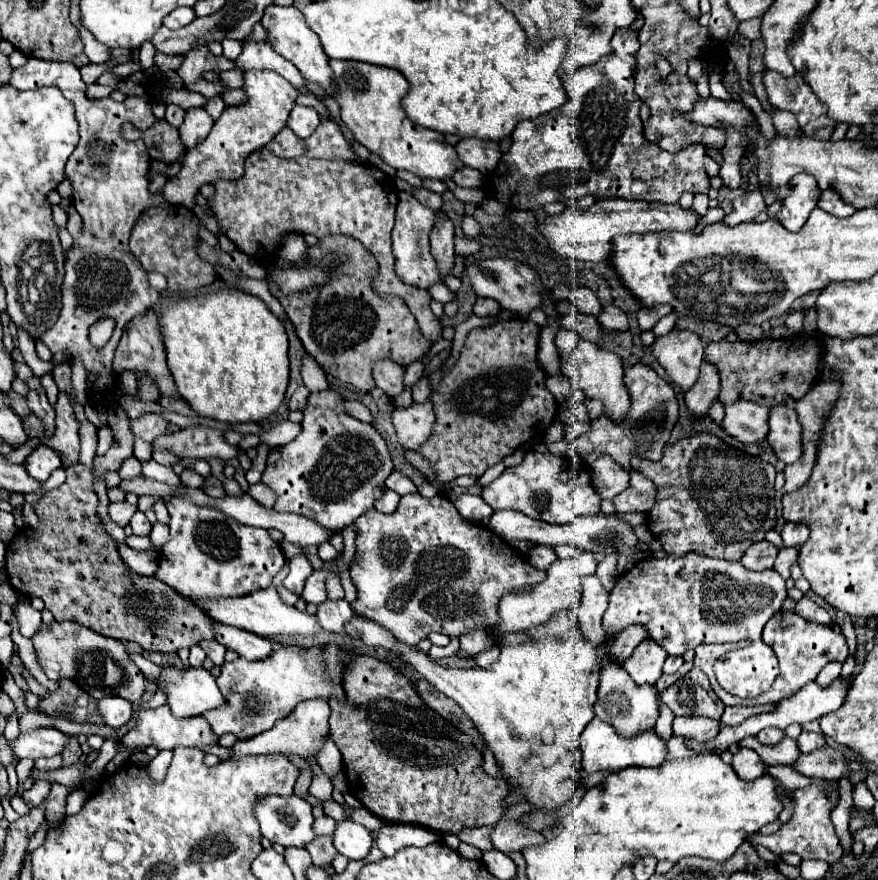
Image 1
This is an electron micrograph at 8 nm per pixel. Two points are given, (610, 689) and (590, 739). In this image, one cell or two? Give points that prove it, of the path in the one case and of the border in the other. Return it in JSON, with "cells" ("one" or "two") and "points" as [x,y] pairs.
{"cells":"two","points":[[594,717],[610,722],[617,729],[617,733],[626,737],[635,736],[635,734],[639,734],[643,730],[654,727]]}

